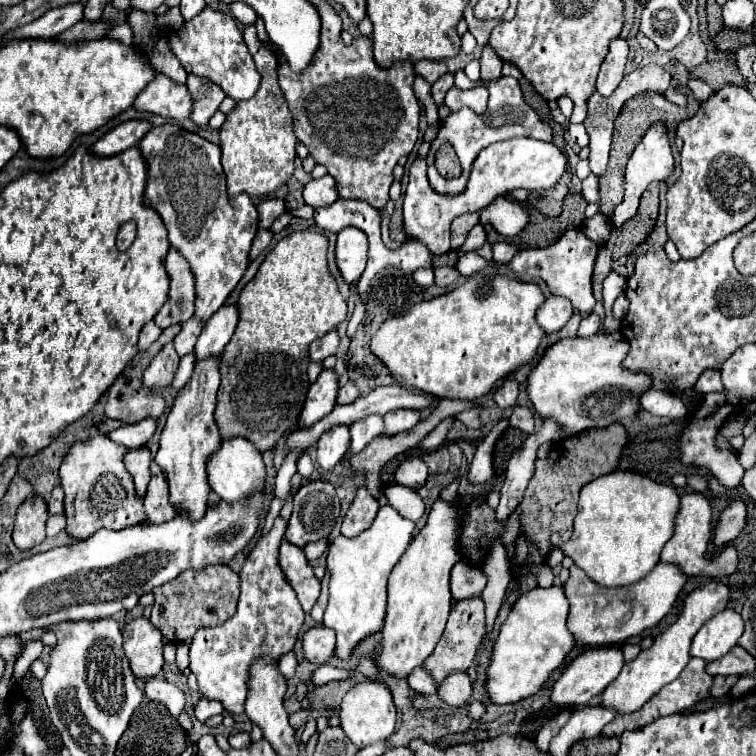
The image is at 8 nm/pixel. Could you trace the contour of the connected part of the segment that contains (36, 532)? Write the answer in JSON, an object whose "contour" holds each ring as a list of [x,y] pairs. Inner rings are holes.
{"contour":[[[34,496],[32,500],[26,500],[20,504],[16,522],[14,522],[14,532],[12,540],[20,550],[34,548],[44,540],[44,528],[48,520],[48,510],[46,502],[40,496]]]}

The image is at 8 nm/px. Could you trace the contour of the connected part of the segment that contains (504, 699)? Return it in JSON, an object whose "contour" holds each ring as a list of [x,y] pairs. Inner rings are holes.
{"contour":[[[532,588],[518,596],[510,614],[500,626],[494,642],[490,664],[486,668],[486,694],[494,704],[514,704],[534,696],[548,680],[550,672],[562,664],[574,648],[574,640],[566,628],[568,602],[562,588]]]}

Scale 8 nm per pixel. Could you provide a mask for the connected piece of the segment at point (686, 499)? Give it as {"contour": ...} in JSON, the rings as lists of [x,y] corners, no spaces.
{"contour":[[[684,494],[680,500],[680,512],[676,516],[676,532],[662,550],[662,562],[676,564],[686,576],[730,576],[738,566],[736,550],[732,546],[726,546],[726,550],[722,550],[716,558],[708,558],[708,550],[712,546],[712,530],[712,510],[708,500],[702,494]]]}

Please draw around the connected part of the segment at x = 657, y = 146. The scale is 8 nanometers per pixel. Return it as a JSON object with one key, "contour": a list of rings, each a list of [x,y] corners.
{"contour":[[[654,122],[648,132],[644,134],[644,138],[640,140],[640,144],[636,146],[636,150],[632,152],[628,166],[626,166],[626,192],[624,192],[624,200],[614,208],[614,216],[612,216],[612,224],[616,228],[620,228],[624,222],[632,220],[636,210],[638,210],[638,202],[642,192],[648,188],[650,182],[654,180],[666,180],[674,170],[674,158],[672,158],[672,148],[670,148],[670,140],[666,134],[666,126],[662,122]]]}

